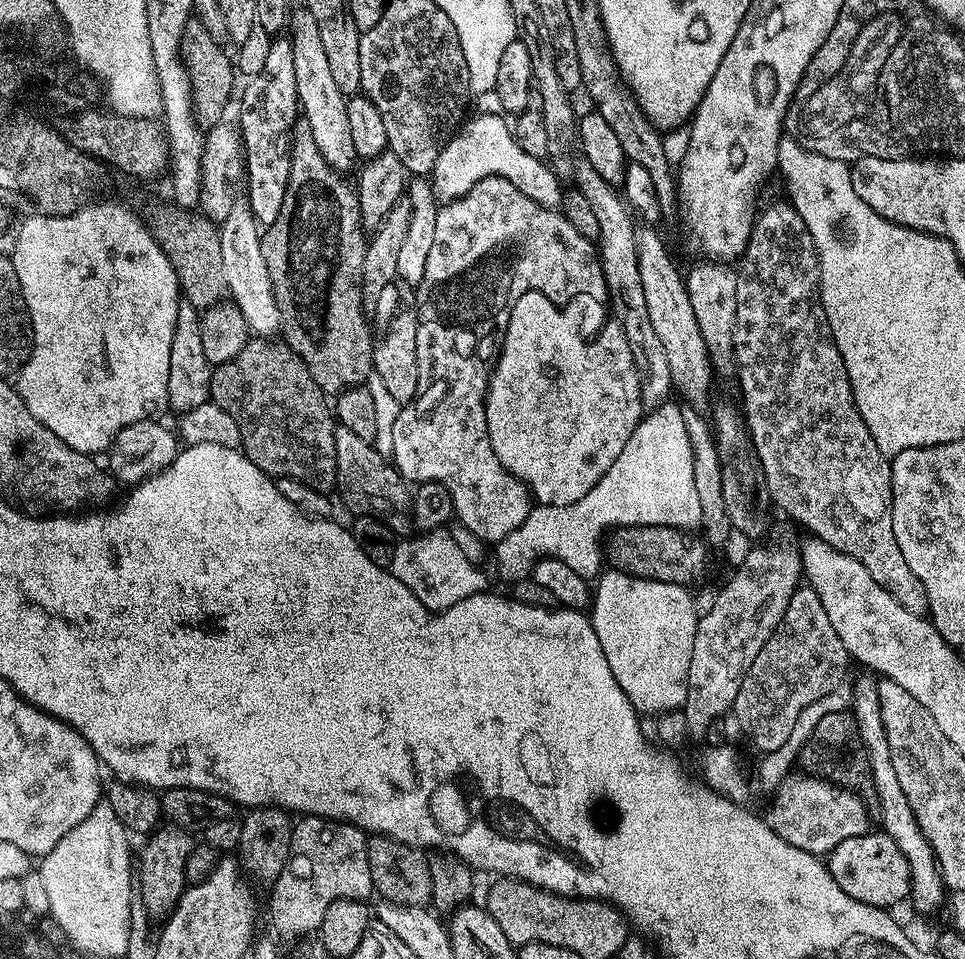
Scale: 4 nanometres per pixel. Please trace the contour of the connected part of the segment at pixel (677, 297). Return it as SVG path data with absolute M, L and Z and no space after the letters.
M641 227L636 233L636 253L639 260L639 274L642 277L643 294L646 299L646 312L654 327L656 340L661 342L666 353L667 366L675 391L680 392L689 405L700 410L709 403L708 390L712 382L712 363L708 357L705 340L698 329L693 307L690 306L688 292L679 278L678 270L666 252L661 238L653 227Z

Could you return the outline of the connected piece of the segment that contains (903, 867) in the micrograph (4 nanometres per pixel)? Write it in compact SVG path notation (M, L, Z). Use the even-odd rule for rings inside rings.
M869 830L862 836L851 836L838 842L836 849L827 857L826 867L834 882L838 882L850 898L875 908L891 909L891 904L907 901L912 890L910 866L902 850L898 850L894 838L880 830Z

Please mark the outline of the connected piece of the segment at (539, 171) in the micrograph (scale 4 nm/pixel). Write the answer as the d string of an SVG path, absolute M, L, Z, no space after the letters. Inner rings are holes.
M503 115L500 116L476 116L472 121L468 120L441 147L430 173L432 195L440 202L456 200L469 192L478 181L488 176L502 176L534 203L541 204L543 208L559 209L562 197L561 181L544 160L526 154L526 150L518 146L509 121Z

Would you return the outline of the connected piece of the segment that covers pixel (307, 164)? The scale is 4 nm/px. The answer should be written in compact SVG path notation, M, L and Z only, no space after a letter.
M307 127L298 128L290 140L290 174L286 194L282 198L282 210L278 210L278 218L274 218L274 222L263 229L264 237L259 237L258 246L266 262L272 299L276 301L276 309L280 312L283 339L293 352L298 353L321 390L326 394L339 394L346 388L363 385L374 372L374 332L372 336L368 320L364 317L364 306L360 302L360 279L368 249L366 229L360 223L360 201L353 185L351 188L344 181L345 177L324 161Z

